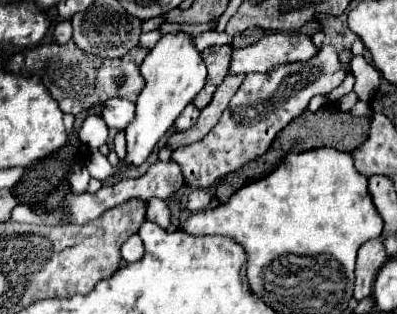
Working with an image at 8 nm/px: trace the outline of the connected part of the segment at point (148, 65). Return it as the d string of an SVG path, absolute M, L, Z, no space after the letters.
M186 33L164 35L158 41L158 45L146 55L140 71L142 71L142 77L146 79L146 85L136 99L136 113L126 129L126 157L118 161L118 165L112 165L98 149L92 149L90 152L87 162L88 171L92 177L100 181L106 181L108 177L118 175L120 171L132 165L134 167L142 165L152 153L152 149L156 147L156 143L160 141L160 137L174 125L176 117L200 93L206 81L206 65L200 53L196 51L196 47L192 45L192 35L186 35Z

